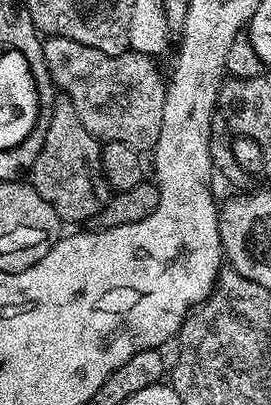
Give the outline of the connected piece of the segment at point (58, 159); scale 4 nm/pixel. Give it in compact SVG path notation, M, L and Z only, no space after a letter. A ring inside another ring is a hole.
M70 101L56 102L53 121L49 121L49 129L45 132L45 145L41 145L41 153L37 153L37 161L33 161L29 172L29 182L31 186L37 189L37 193L41 193L41 197L45 197L45 201L49 201L49 205L53 205L57 217L64 224L79 223L75 225L83 225L86 224L83 223L86 219L87 222L94 220L95 215L107 202L109 188L101 165L102 152L100 140L92 137L89 129L85 129L85 125L81 125L81 117L77 117ZM91 183L95 183L95 185L101 183L101 197L93 195L93 185Z

